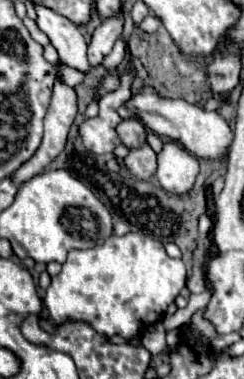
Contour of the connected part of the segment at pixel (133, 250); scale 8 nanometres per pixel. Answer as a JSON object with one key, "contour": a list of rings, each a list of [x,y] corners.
{"contour":[[[129,232],[125,236],[111,236],[103,244],[91,250],[71,250],[63,270],[53,276],[51,286],[45,290],[43,304],[55,324],[65,320],[89,320],[91,326],[105,336],[123,336],[131,338],[141,334],[147,326],[161,320],[167,306],[179,296],[185,288],[185,264],[181,260],[169,258],[163,244],[145,234]]]}

